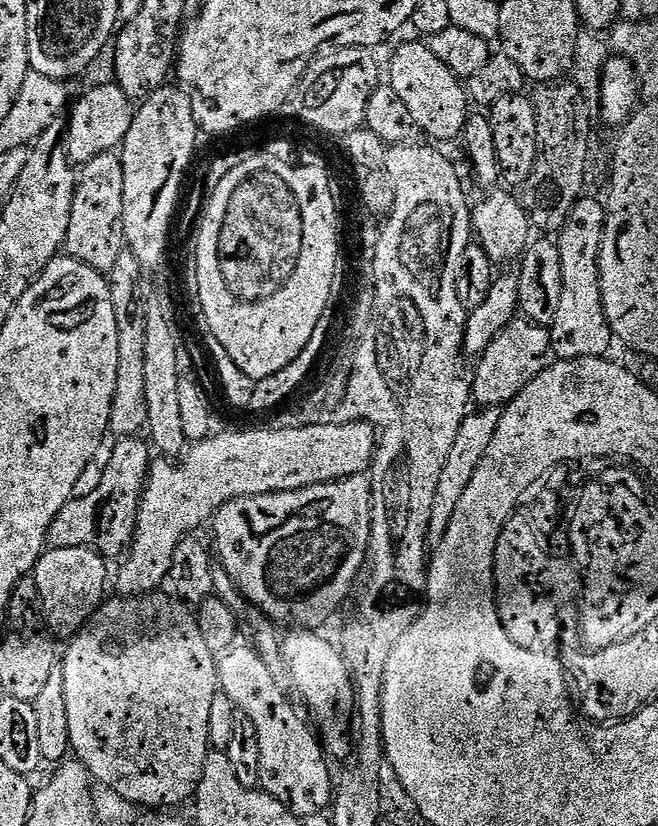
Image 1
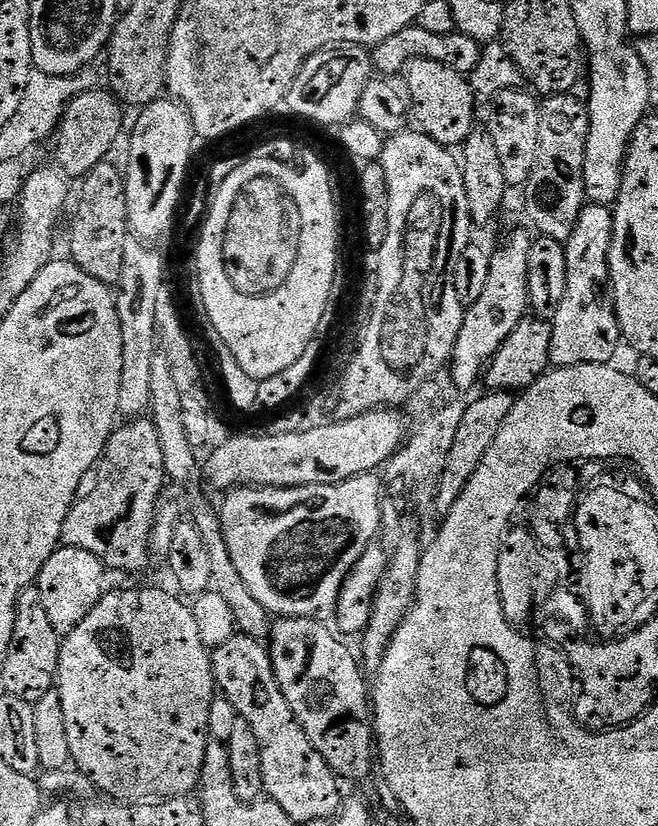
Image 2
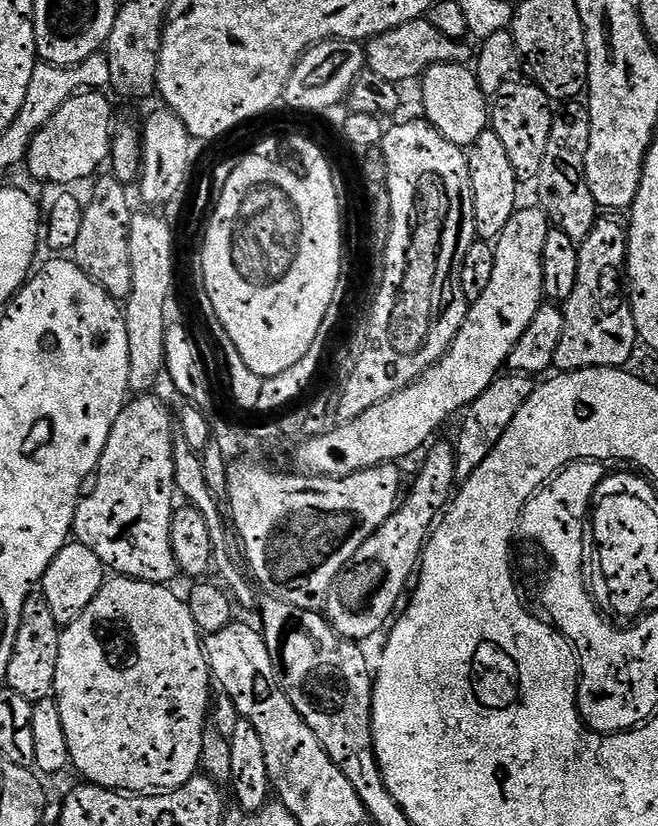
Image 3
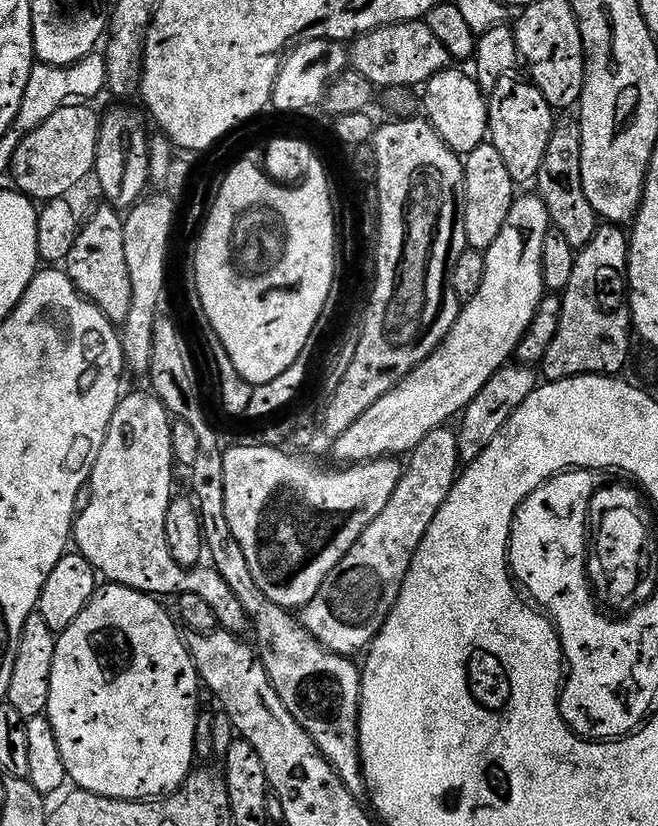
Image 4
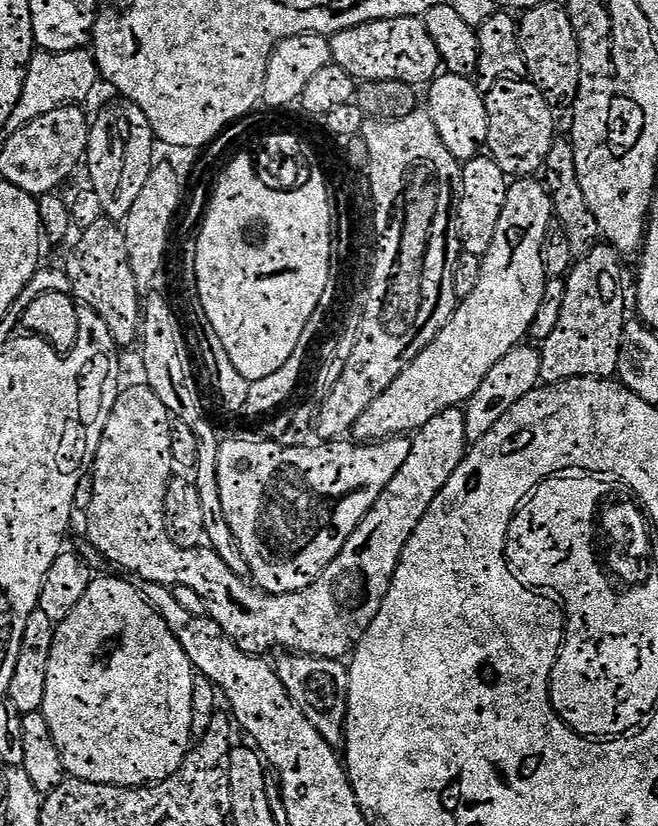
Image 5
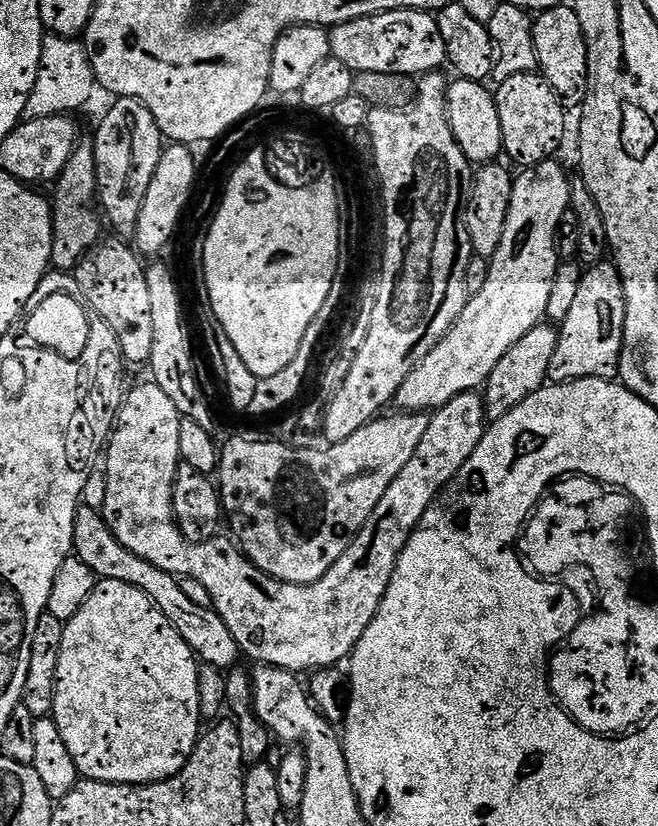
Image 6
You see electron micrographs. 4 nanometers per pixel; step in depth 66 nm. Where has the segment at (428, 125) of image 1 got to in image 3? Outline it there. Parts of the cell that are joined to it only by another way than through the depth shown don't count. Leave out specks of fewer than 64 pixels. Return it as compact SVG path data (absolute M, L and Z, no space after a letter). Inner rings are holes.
M436 64L422 77L424 85L420 96L424 99L424 112L428 123L433 124L447 140L459 148L467 149L485 132L490 124L490 104L476 81L476 73L462 64Z

